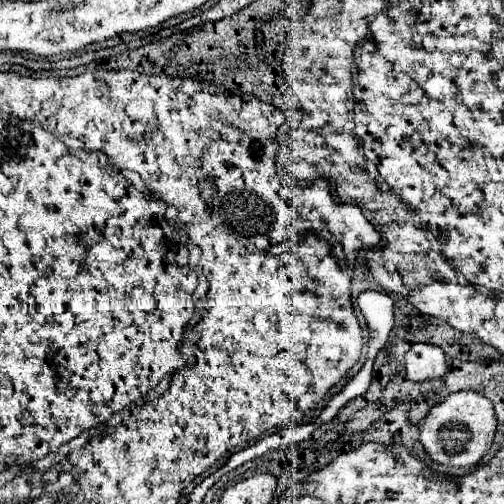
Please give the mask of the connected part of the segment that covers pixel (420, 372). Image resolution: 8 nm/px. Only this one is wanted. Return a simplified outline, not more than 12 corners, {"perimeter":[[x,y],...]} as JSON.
{"perimeter":[[414,344],[406,354],[410,380],[448,370],[440,346]]}

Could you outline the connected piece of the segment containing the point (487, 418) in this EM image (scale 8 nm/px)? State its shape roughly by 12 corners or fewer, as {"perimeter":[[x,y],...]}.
{"perimeter":[[452,392],[428,412],[420,442],[438,464],[472,468],[496,416],[480,392]]}

